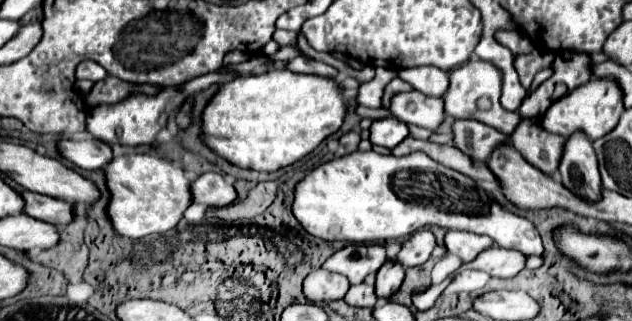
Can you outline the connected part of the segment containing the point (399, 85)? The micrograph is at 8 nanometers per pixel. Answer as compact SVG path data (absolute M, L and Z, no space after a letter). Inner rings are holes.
M395 77L395 79L385 87L385 101L383 101L383 107L389 107L389 99L391 99L393 93L399 93L399 91L412 91L412 89L412 86L407 83L407 81Z

